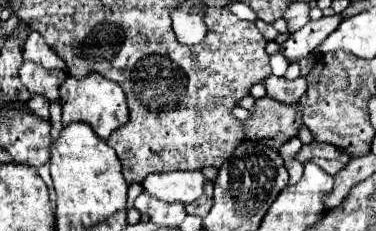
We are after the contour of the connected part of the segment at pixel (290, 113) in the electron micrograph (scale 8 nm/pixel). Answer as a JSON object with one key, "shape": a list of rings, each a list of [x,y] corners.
{"shape":[[[262,97],[252,107],[252,117],[244,121],[244,133],[246,133],[246,139],[252,137],[254,141],[264,141],[266,145],[272,145],[272,147],[278,149],[286,141],[290,141],[292,137],[298,137],[300,125],[302,125],[302,109],[300,109],[300,103],[288,105],[288,103],[276,101],[272,97]]]}

